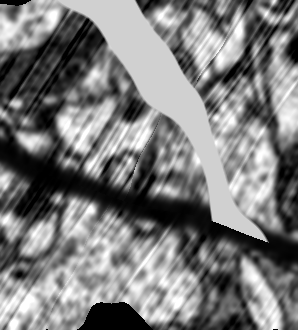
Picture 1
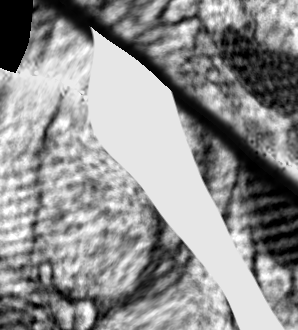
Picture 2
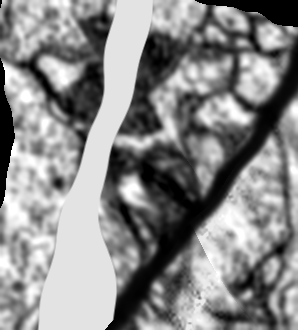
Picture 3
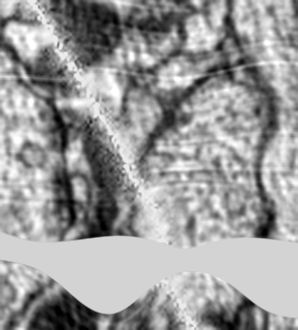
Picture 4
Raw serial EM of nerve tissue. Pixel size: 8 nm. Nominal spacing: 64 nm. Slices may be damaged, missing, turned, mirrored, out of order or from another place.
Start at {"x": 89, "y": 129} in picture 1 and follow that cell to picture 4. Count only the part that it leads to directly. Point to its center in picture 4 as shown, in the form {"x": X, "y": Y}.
{"x": 177, "y": 78}

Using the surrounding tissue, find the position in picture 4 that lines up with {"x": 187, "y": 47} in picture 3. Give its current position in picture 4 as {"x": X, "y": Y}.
{"x": 135, "y": 20}

